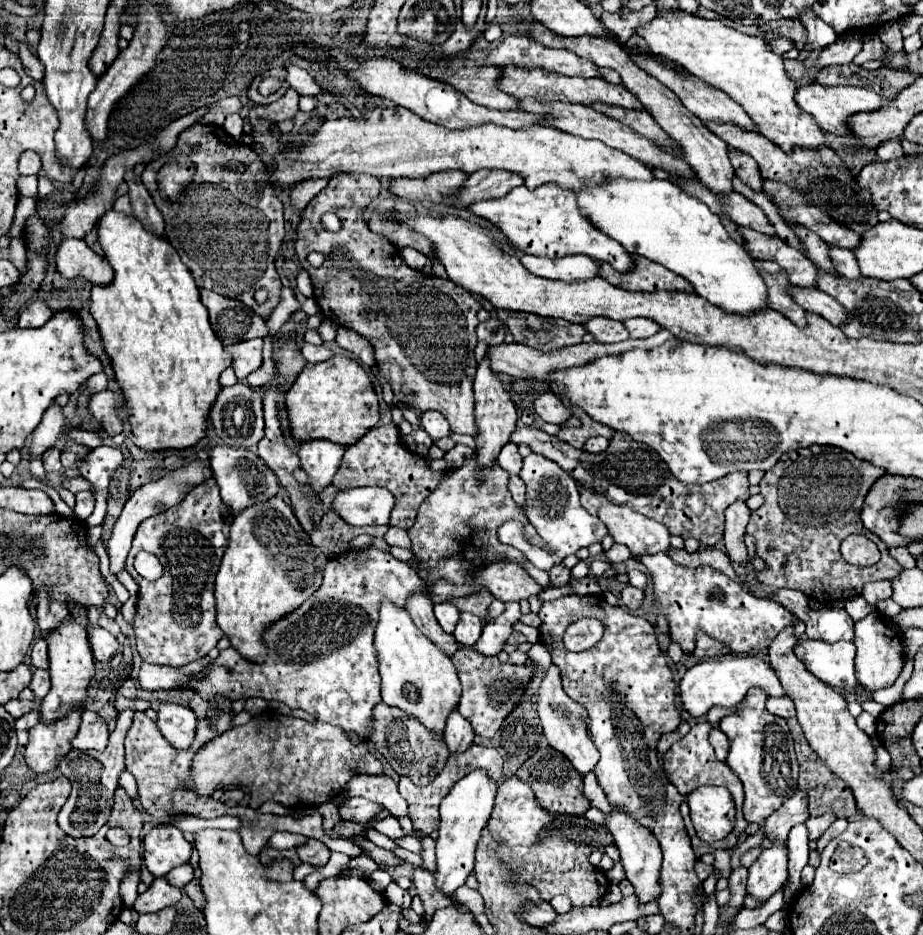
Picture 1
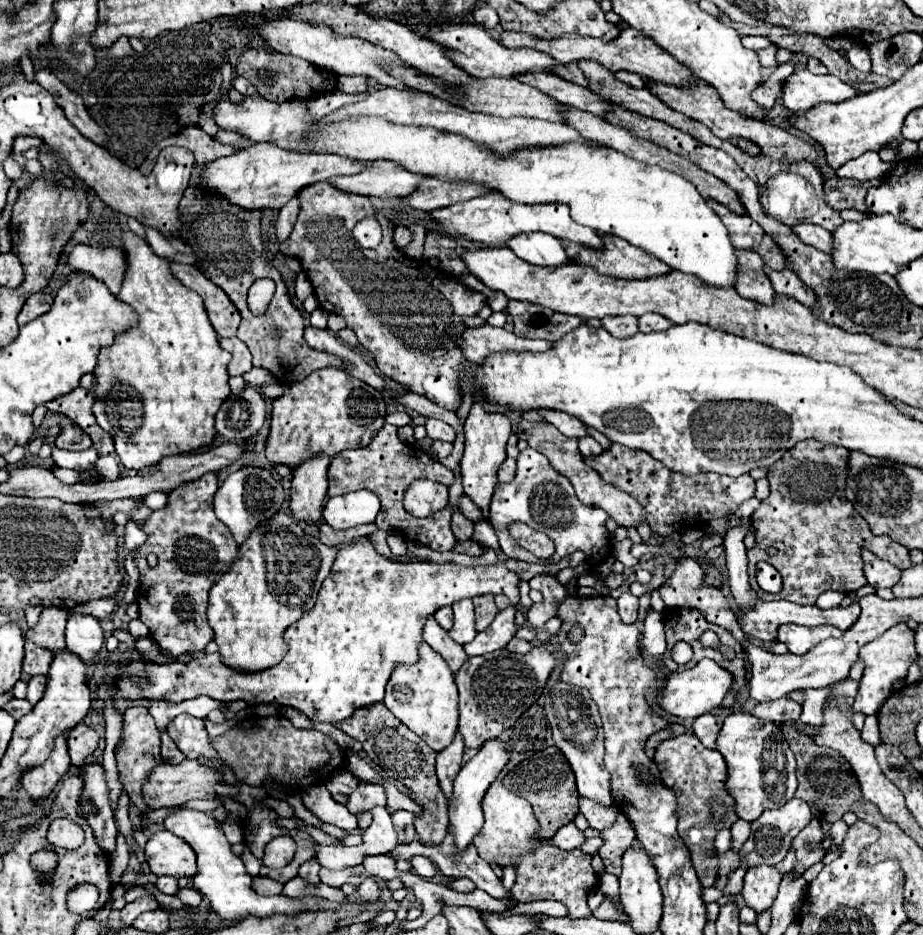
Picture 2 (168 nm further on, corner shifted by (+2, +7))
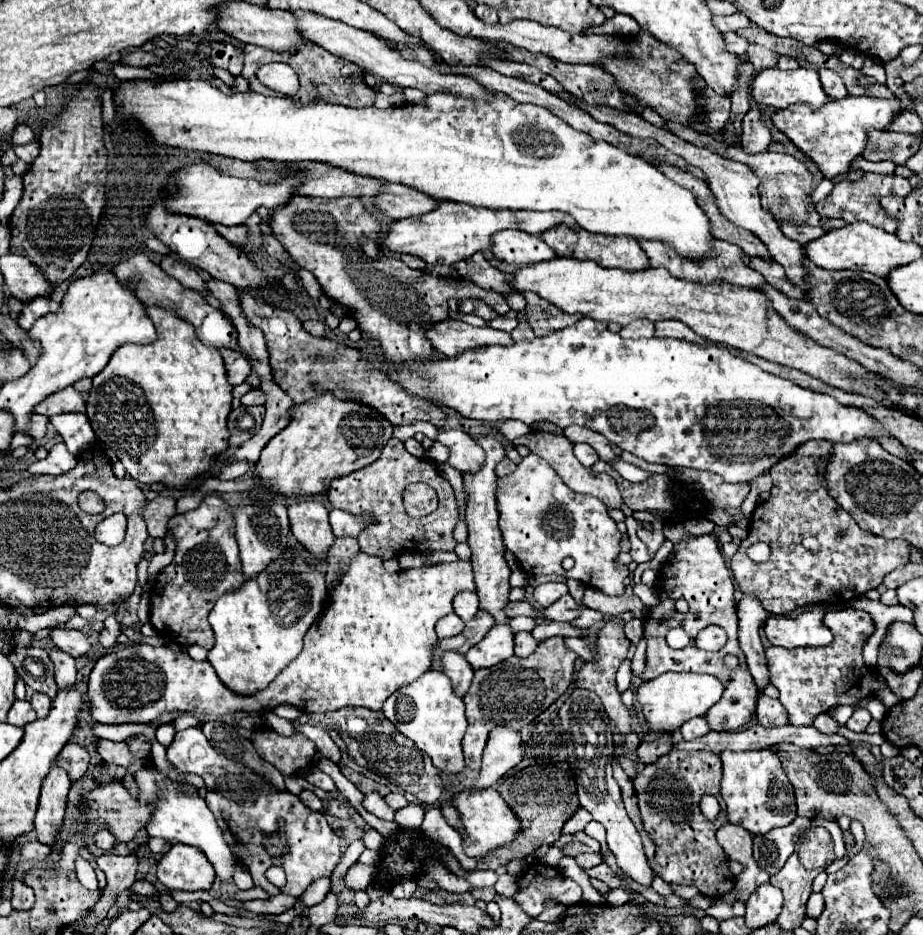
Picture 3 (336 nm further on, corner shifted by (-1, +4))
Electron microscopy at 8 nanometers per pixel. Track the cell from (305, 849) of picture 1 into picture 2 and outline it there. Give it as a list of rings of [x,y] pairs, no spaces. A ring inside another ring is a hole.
[[[313,858],[313,860],[309,860],[305,866],[301,866],[299,868],[299,876],[307,882],[307,884],[311,884],[311,886],[317,886],[321,880],[319,880],[319,862]]]

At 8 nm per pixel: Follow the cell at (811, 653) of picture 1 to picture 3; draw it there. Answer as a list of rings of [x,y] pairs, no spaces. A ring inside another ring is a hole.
[[[814,609],[794,619],[784,615],[772,615],[764,625],[766,637],[772,645],[794,649],[794,647],[826,647],[832,643],[830,629],[822,623],[822,611]]]

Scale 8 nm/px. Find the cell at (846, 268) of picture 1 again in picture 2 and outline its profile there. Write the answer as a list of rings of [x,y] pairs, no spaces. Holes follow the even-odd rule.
[[[797,224],[797,226],[793,226],[793,234],[797,234],[805,244],[815,246],[817,250],[821,250],[825,254],[831,254],[831,250],[833,250],[831,232],[827,232],[821,226],[815,226],[815,224]]]

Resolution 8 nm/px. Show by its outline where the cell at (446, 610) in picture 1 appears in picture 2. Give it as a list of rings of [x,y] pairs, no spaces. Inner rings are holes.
[[[451,606],[439,608],[439,610],[435,612],[435,620],[437,620],[437,624],[439,624],[441,628],[449,630],[449,628],[453,626],[453,612],[451,612]]]

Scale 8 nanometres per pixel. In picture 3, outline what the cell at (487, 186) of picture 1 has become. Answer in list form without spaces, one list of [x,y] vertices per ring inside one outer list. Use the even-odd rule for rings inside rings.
[[[388,185],[380,195],[376,195],[378,209],[390,219],[406,219],[424,215],[438,207],[438,199],[424,195],[422,191],[408,185]]]

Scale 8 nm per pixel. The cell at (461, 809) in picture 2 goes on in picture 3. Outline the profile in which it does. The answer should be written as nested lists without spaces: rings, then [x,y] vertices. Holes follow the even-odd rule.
[[[508,727],[492,729],[482,755],[482,769],[470,789],[482,791],[484,787],[492,787],[508,769],[518,765],[522,761],[520,743],[522,739],[518,731],[512,731]]]

